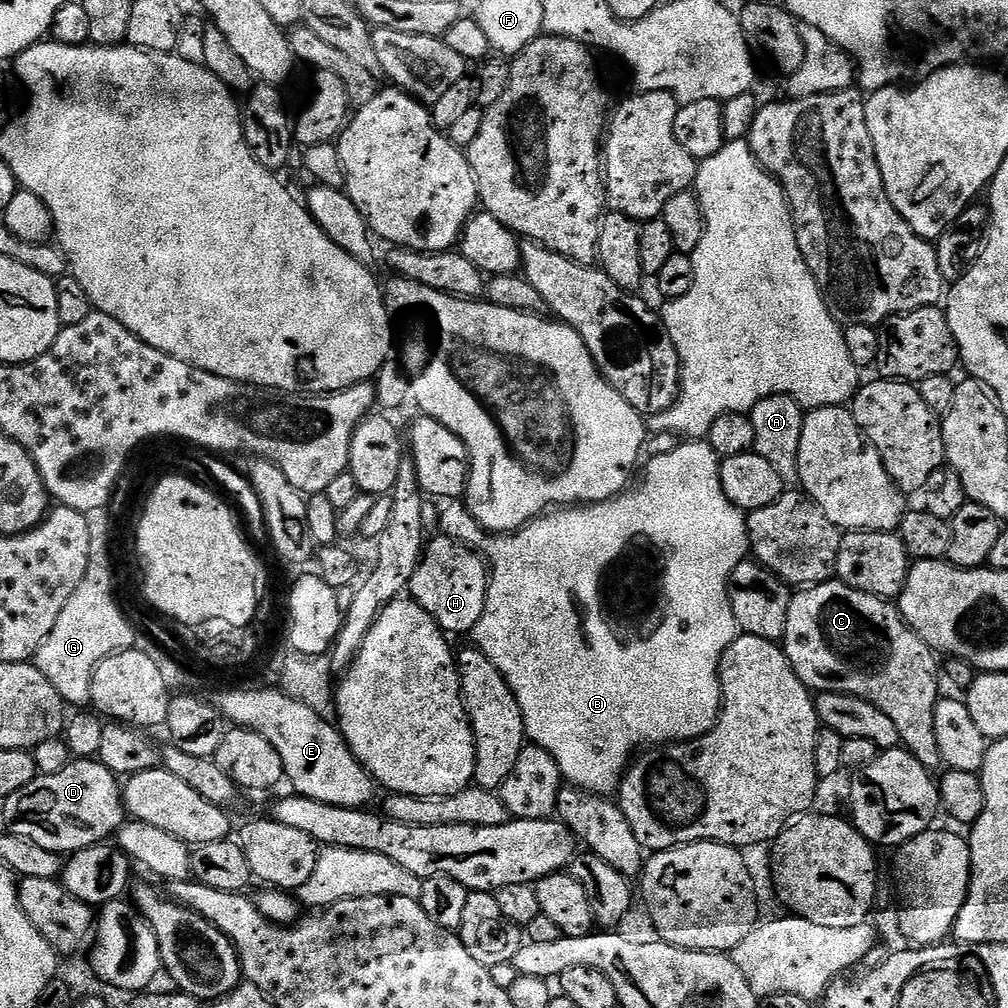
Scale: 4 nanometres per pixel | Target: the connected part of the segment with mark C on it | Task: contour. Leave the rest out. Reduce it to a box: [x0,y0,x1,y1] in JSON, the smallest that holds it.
[782,578,941,770]

